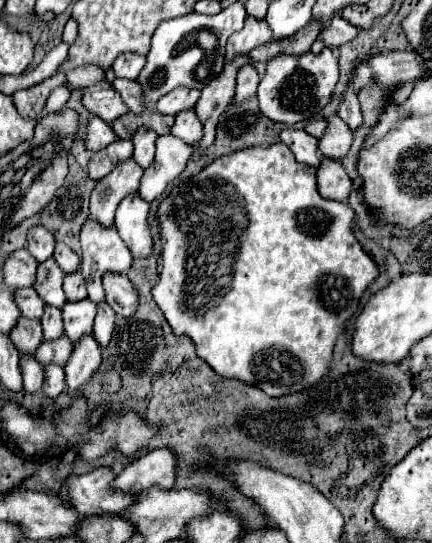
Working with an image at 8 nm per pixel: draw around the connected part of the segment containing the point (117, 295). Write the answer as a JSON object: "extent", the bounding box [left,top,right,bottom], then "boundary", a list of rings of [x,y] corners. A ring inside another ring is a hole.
{"extent":[103,272,139,318],"boundary":[[[105,272],[103,288],[105,288],[105,300],[115,310],[115,314],[129,318],[137,310],[139,296],[127,276],[121,276],[117,272]]]}

